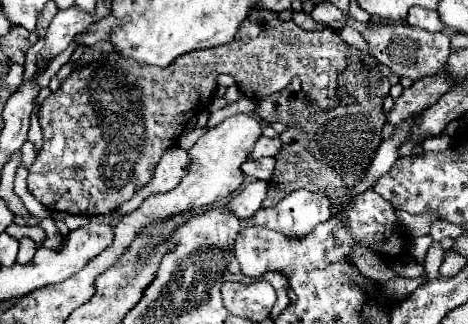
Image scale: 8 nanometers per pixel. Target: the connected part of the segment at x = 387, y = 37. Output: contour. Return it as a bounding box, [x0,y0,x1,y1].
[362,22,450,82]

